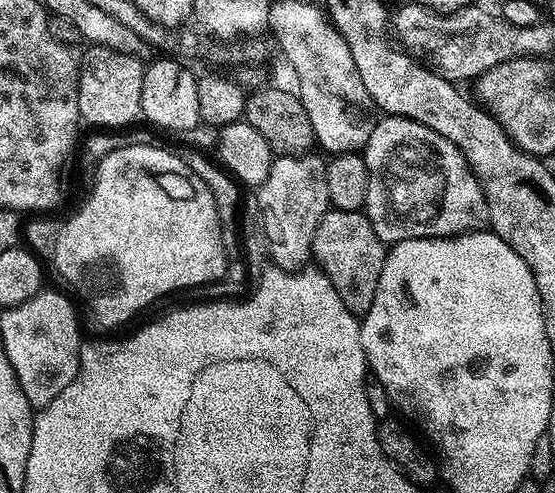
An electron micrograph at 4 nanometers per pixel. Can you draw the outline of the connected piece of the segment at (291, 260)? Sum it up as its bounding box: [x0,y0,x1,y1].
[256,154,331,271]

